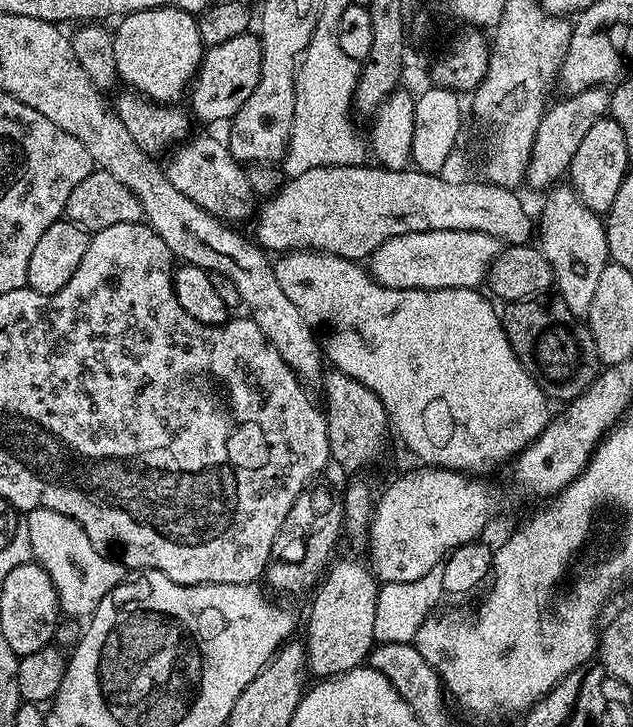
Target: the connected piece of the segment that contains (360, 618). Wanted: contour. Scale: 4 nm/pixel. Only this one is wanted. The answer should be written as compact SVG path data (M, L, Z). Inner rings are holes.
M360 559L361 561L338 560L327 569L326 579L315 589L314 595L311 597L311 599L313 598L312 609L308 612L308 640L306 639L308 671L316 678L340 676L343 672L349 672L351 668L361 667L369 659L376 644L374 606L376 605L378 581L372 575L371 567L363 559Z

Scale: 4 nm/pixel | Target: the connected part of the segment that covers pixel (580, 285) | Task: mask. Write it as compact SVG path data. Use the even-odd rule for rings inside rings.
M556 186L547 193L544 209L538 216L538 247L550 262L554 292L560 295L563 311L573 318L587 317L598 277L609 262L605 221L589 210L570 186Z

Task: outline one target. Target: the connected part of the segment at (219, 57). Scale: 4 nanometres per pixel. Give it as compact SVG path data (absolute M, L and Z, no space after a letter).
M251 31L242 33L238 38L230 38L230 42L222 42L218 46L208 48L190 85L191 115L195 119L197 116L198 119L205 120L208 124L216 124L219 120L231 121L232 116L242 110L242 102L250 98L254 86L258 86L261 74L262 46L259 35Z

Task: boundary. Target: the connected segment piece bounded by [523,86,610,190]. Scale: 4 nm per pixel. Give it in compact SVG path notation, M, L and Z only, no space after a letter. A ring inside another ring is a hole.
M607 87L587 88L563 97L556 105L549 107L544 113L542 122L538 122L538 130L534 134L534 144L530 150L530 160L524 171L523 183L532 188L551 189L561 183L567 173L570 162L582 146L582 138L594 126L594 122L605 119L609 115L608 102L610 92ZM561 176L561 180L560 180Z

